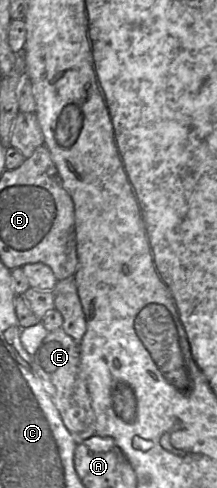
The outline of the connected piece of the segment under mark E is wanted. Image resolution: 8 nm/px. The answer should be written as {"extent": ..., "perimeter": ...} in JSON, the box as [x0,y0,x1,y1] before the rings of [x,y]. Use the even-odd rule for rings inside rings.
{"extent":[33,328,95,445],"perimeter":[[[60,328],[49,332],[33,356],[35,370],[52,398],[62,422],[78,445],[95,435],[95,415],[80,360],[80,344]]]}

